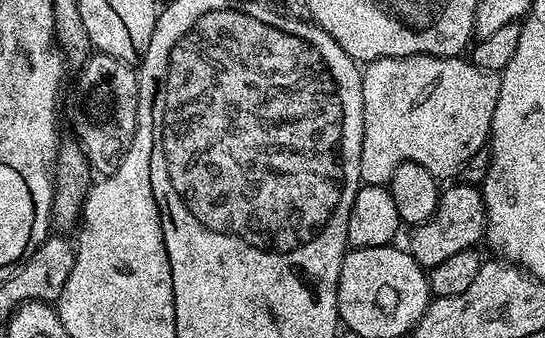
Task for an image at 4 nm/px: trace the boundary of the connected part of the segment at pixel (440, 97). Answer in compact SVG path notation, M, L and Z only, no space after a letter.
M404 56L403 58L383 58L382 60L368 61L361 73L361 85L363 86L363 150L359 154L359 174L362 184L385 186L388 185L390 178L395 174L395 170L404 160L422 164L431 175L438 178L456 177L464 163L487 144L491 130L491 118L495 118L495 102L499 102L501 77L495 72L479 70L472 62L461 56Z

